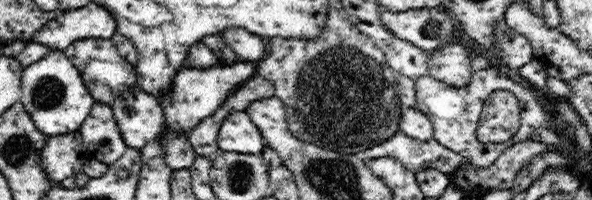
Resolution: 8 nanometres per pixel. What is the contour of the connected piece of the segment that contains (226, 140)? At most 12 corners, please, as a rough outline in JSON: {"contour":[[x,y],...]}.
{"contour":[[231,110],[218,128],[223,151],[259,156],[259,128],[245,111]]}

